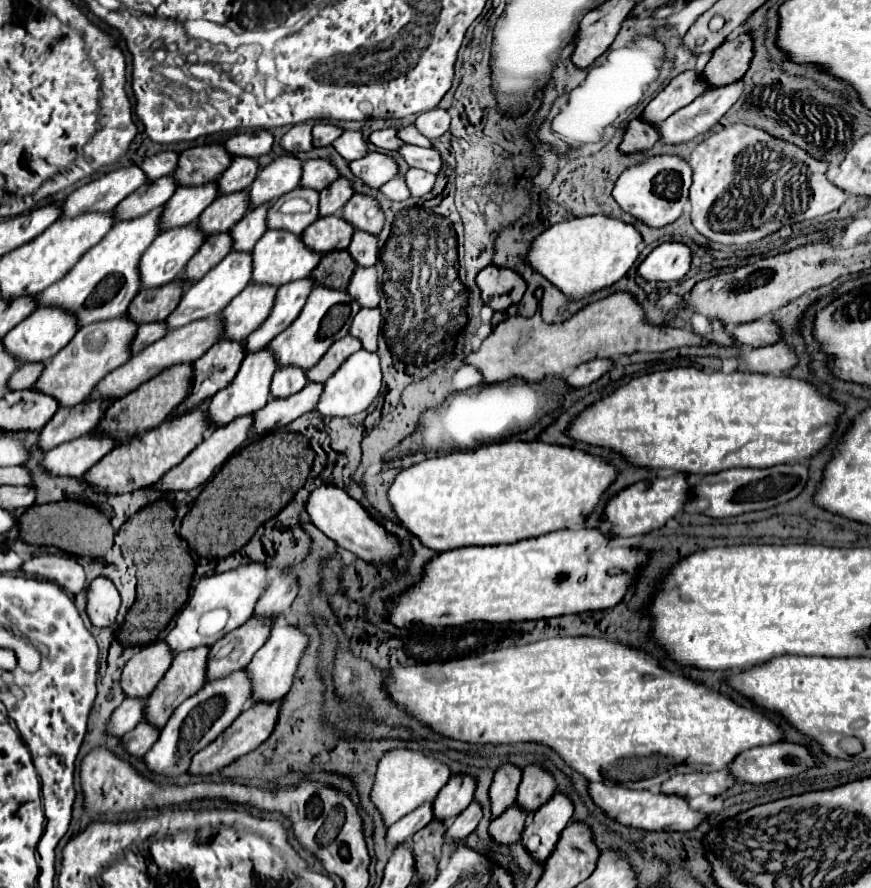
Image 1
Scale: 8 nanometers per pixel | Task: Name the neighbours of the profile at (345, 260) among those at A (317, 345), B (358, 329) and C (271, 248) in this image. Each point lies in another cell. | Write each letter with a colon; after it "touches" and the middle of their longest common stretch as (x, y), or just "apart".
A: touches (331, 287)
B: apart
C: touches (317, 265)

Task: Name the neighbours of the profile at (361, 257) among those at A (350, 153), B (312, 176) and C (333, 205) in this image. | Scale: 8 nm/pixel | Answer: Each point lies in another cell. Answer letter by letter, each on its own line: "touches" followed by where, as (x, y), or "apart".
A: apart
B: apart
C: apart

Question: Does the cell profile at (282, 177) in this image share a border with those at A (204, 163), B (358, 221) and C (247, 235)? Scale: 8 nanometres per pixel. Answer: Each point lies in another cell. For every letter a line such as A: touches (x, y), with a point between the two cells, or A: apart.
A: apart
B: apart
C: touches (259, 204)

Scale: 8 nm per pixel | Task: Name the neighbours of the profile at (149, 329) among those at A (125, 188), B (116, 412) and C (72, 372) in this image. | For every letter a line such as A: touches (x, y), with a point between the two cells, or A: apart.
A: apart
B: apart
C: touches (134, 339)

